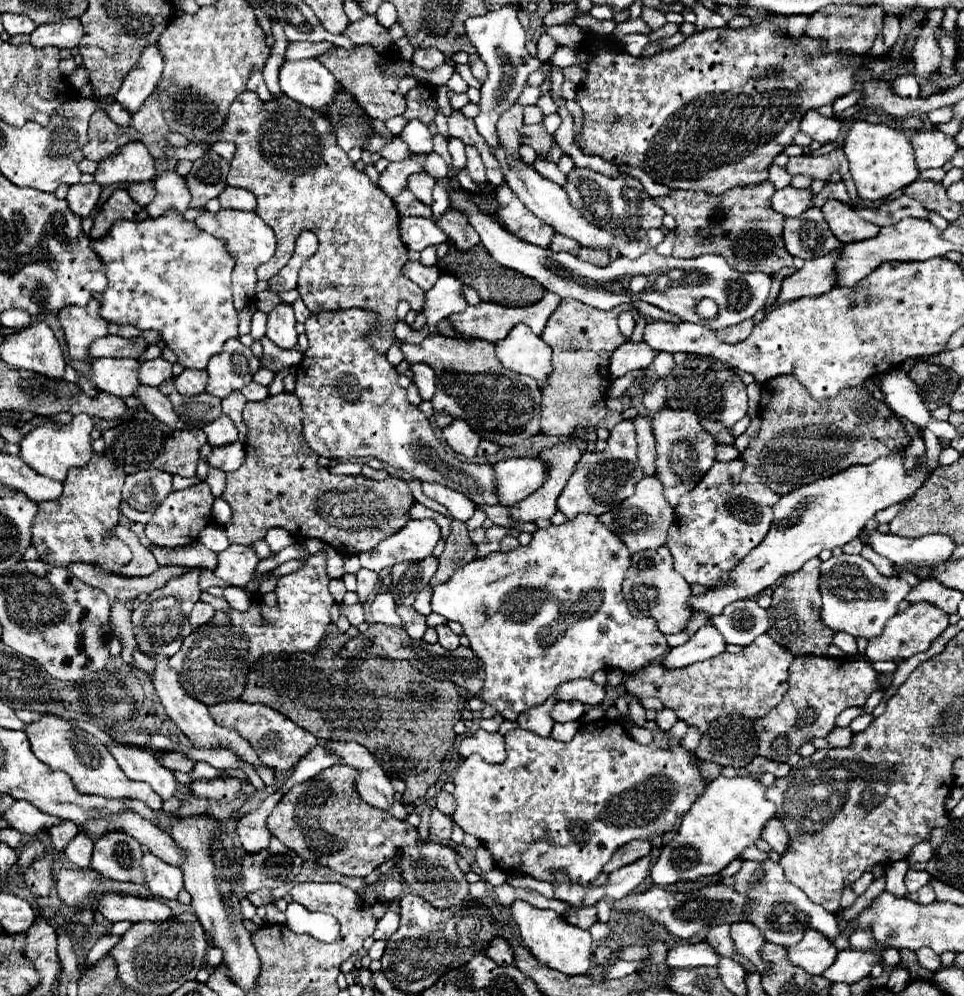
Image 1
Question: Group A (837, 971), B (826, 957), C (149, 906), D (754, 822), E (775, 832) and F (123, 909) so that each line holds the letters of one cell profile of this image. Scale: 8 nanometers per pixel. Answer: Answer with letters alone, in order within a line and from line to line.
A
B
C F
D
E

